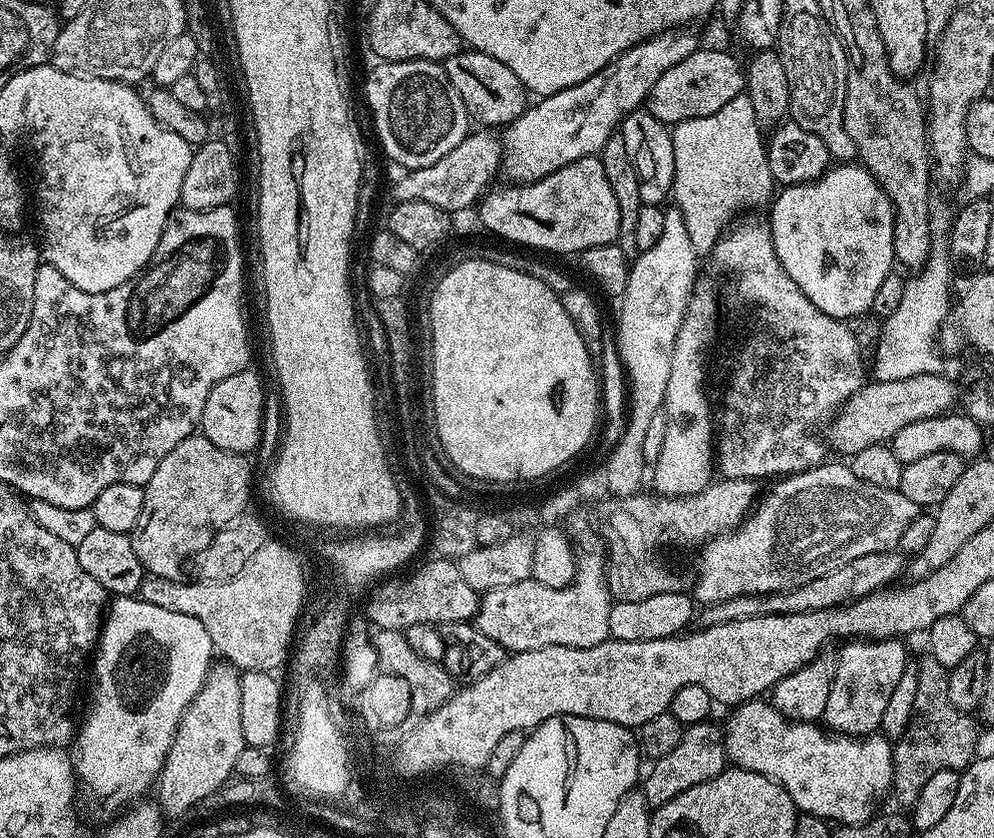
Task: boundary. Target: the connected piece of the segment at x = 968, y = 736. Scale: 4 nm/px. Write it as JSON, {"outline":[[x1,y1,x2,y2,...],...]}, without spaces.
{"outline":[[925,655,923,659,918,664,918,690,909,725,892,749,890,792,896,795,897,802,901,804,899,807,904,810,911,809,912,804,918,802,922,786,926,786,926,781,938,774,938,770,963,770,976,759,977,721,969,713,959,712,950,706,950,698,946,698,948,669,942,667,933,656]]}

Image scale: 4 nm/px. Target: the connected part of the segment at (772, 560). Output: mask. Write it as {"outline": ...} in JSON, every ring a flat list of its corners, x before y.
{"outline":[[825,462,805,472,789,474,777,479,768,493,759,497,753,511,745,516,738,527,722,536,709,540,703,547,700,577,696,580,694,596,701,605,711,606,733,600,739,596,773,596,776,592,789,592,791,588,814,582,830,570,862,558,862,554,893,551,902,534,914,518,921,515,919,504,910,502,906,494,894,488,870,486,862,478,854,478,847,463]]}

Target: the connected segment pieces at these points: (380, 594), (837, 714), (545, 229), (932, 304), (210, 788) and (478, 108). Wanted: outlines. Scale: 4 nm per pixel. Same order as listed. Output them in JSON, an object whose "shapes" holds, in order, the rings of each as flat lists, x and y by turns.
{"shapes":[[[433,559,426,561,421,568,414,569,409,576,393,575,371,589,366,600,369,625,403,632,419,624,443,626,468,622,475,617,480,608,481,593,476,592,466,578,462,578,462,570,455,559]],[[900,638,890,640,853,639,845,643,836,656,836,673,830,686,830,698,826,698,826,710,822,720,833,733,841,736,873,735,882,722,894,686,910,663,905,641]],[[599,156,570,162,570,166,562,166,562,170,532,184,504,187,508,188,489,191,479,201,478,209,481,222,494,235,509,240,509,245,582,254,588,248,611,244,620,235,618,202,614,190,610,190,610,182,606,182,606,170,602,170]],[[933,235,927,262,923,268,915,269,914,274,907,277,902,290,902,303,894,310,894,314,883,317,884,329,876,340,876,361,870,364,871,375,873,372,876,380,898,382,902,378,941,371,942,353,938,347,938,337,954,300,952,268,954,264,948,255,948,236]],[[213,663,202,690,198,690,194,702,190,702,182,714,154,788,160,795,158,803,165,817,186,815,200,800,233,779,238,754,246,747,242,738,241,675,241,669,230,663]],[[461,50,449,60,443,61,442,67,449,76,451,85,457,90,458,96,462,98,469,117,475,123,477,120,480,123,477,125,485,129,503,129,513,124,530,107,530,93,518,78,518,74,514,74,510,66,498,62,498,58,490,58,490,54,475,50]]]}

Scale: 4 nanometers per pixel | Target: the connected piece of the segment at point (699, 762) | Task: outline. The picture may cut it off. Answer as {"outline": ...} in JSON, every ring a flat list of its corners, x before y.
{"outline":[[712,723,687,725,678,746,674,746,670,754,655,760,649,772,647,769,642,780,642,791,649,809,670,802,670,798,678,798,682,790,690,790,690,786,698,786,698,782,706,782,724,771,726,767,724,733,719,723]]}

